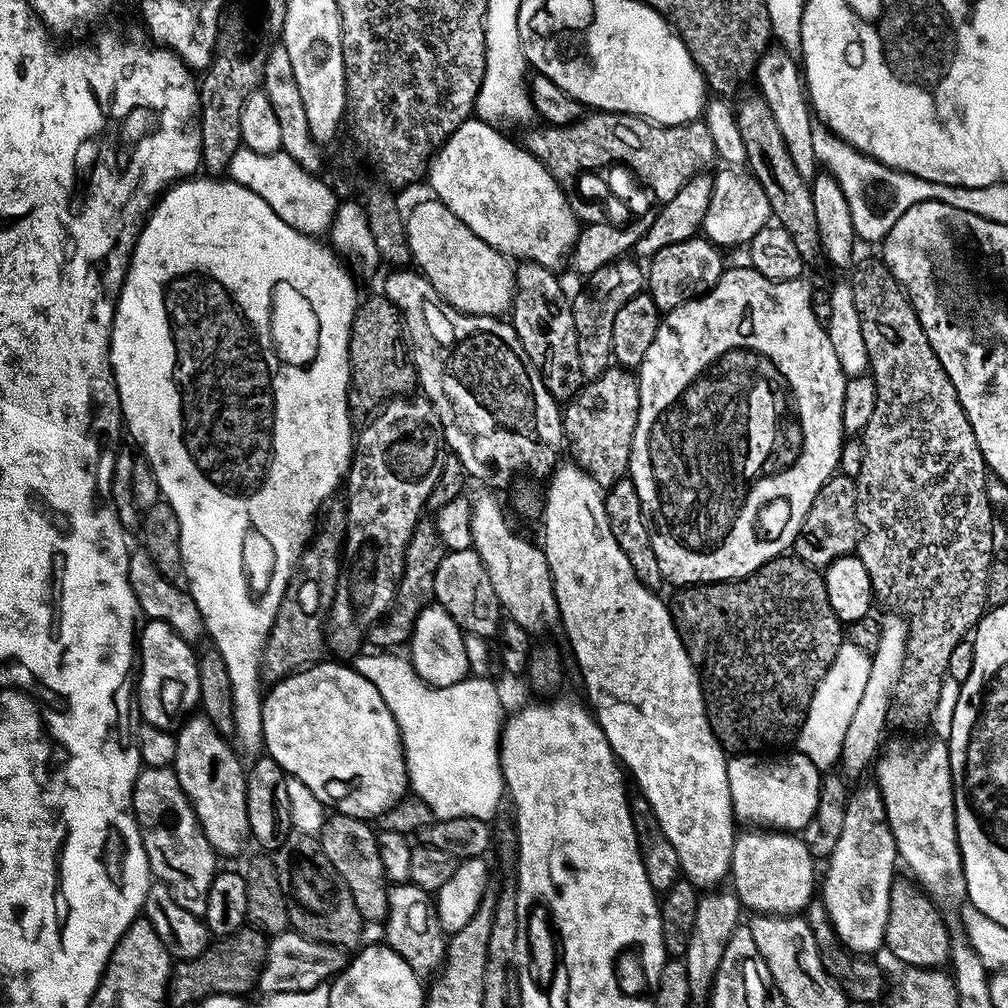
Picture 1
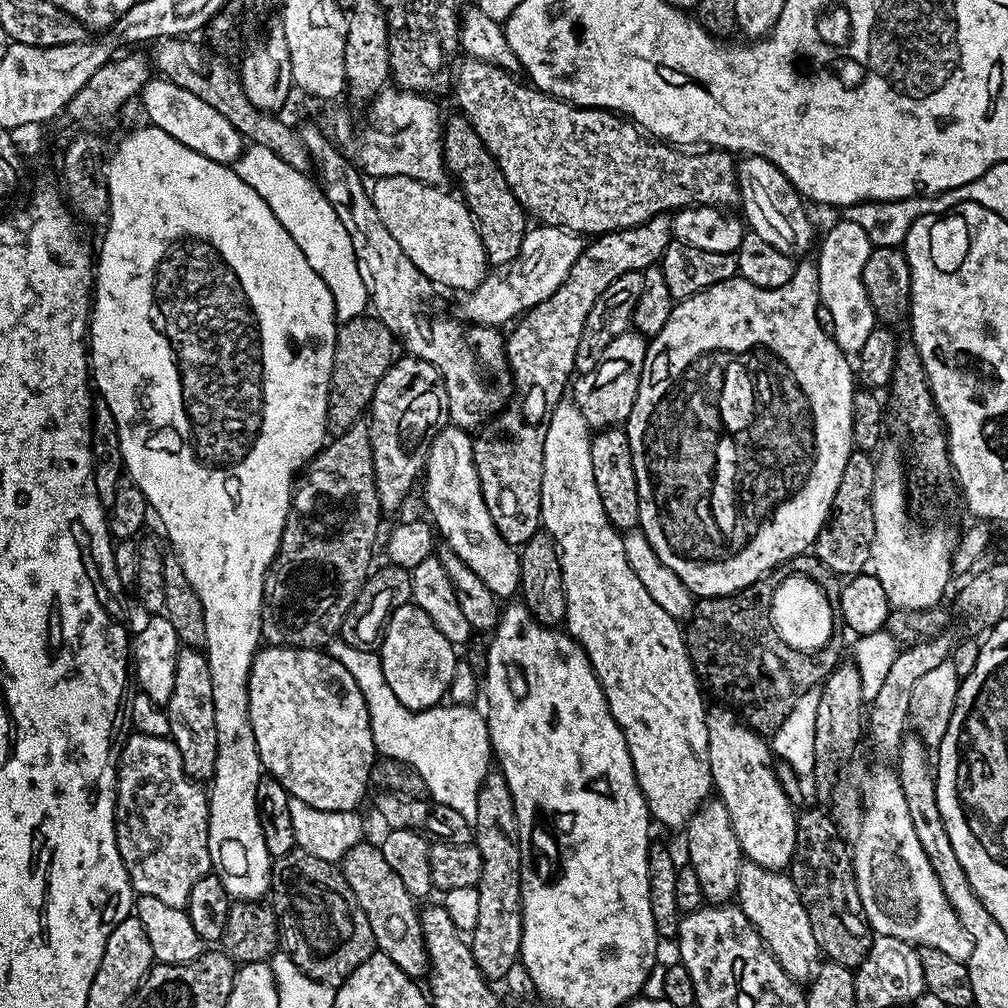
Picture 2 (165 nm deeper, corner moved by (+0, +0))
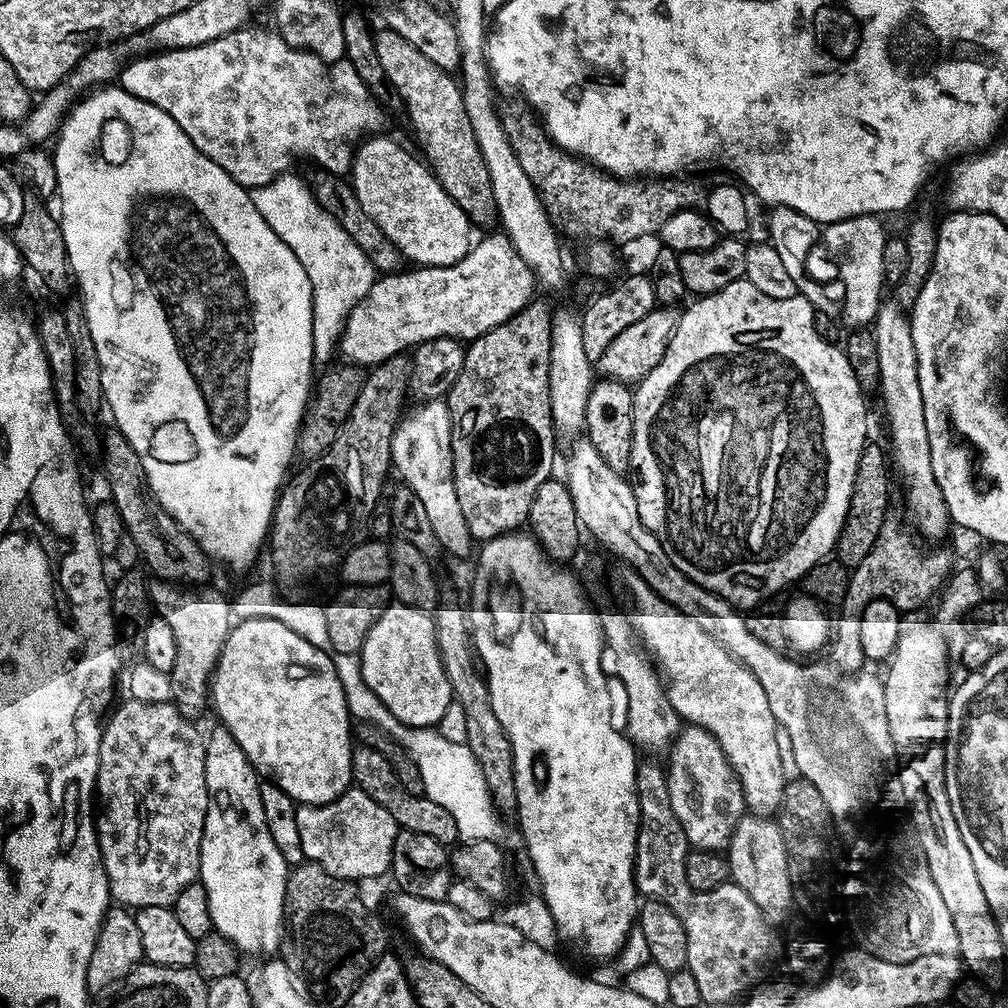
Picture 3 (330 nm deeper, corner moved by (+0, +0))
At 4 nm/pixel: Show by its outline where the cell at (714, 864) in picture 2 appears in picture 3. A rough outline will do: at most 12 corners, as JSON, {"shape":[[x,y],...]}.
{"shape":[[681,727],[670,806],[689,845],[724,852],[746,815],[718,738]]}

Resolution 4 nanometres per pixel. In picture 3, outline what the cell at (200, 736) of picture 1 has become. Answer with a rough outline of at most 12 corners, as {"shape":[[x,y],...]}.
{"shape":[[153,579],[148,598],[166,618],[178,658],[176,709],[197,718],[234,627],[216,592]]}

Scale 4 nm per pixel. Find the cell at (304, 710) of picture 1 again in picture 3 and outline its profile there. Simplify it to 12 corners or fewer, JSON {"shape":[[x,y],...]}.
{"shape":[[240,620],[210,685],[219,723],[297,805],[353,783],[331,655]]}

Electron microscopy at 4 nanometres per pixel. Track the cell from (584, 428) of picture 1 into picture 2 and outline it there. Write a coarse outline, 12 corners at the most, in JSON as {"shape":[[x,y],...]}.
{"shape":[[635,330],[575,377],[589,429],[630,418],[649,341]]}

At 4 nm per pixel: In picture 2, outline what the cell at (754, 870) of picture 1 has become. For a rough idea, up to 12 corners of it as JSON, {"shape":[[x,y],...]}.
{"shape":[[707,709],[715,795],[745,857],[784,870],[797,809],[769,741]]}

